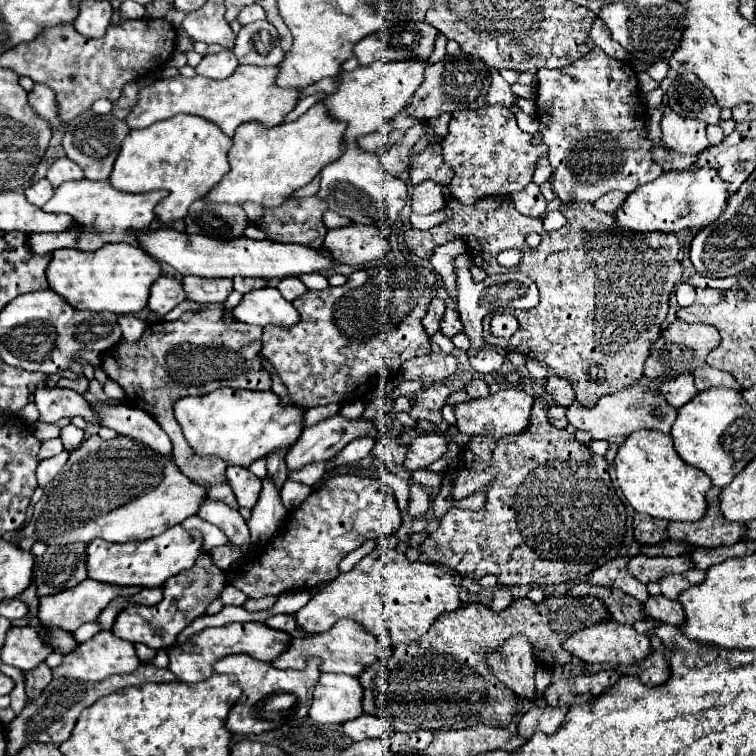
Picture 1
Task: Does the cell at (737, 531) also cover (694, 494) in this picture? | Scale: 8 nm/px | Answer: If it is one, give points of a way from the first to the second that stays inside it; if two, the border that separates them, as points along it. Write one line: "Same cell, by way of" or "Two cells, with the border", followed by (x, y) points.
Two cells, with the border (670, 522), (697, 522), (700, 520), (707, 510), (706, 494), (713, 486)

